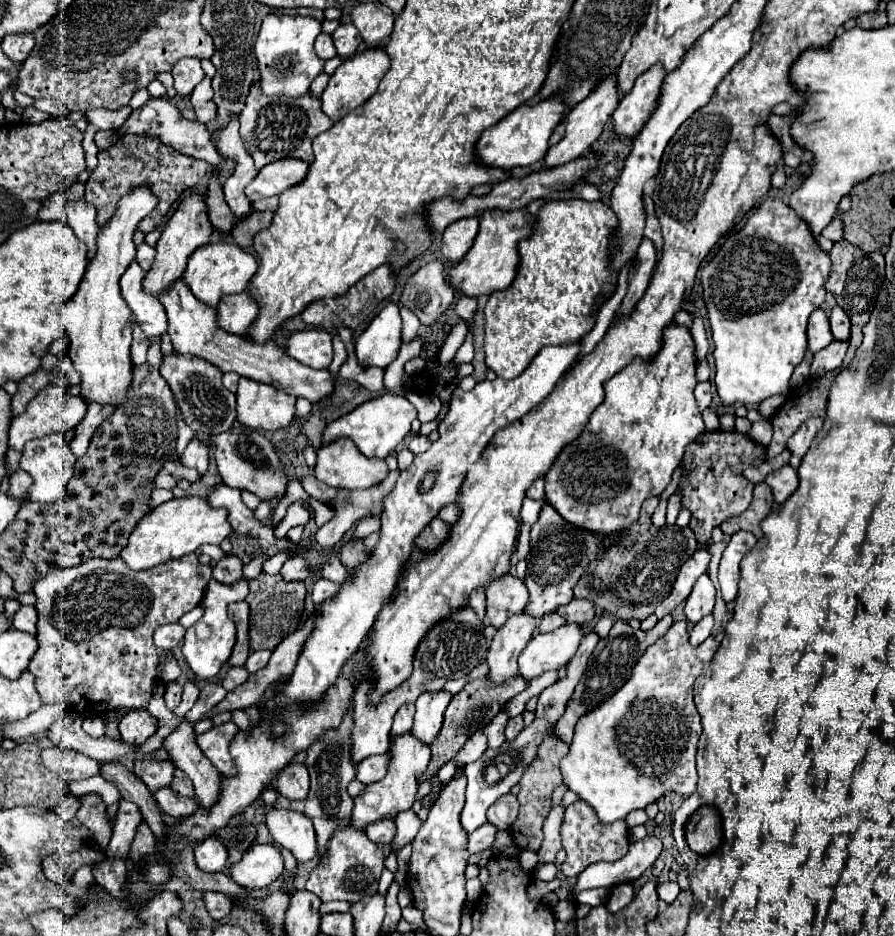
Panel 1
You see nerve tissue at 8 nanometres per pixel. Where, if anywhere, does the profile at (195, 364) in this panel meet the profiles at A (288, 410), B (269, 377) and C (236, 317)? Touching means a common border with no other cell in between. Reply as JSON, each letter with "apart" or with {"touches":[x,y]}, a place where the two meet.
{"A":{"touches":[236,406]},"B":{"touches":[201,357]},"C":"apart"}

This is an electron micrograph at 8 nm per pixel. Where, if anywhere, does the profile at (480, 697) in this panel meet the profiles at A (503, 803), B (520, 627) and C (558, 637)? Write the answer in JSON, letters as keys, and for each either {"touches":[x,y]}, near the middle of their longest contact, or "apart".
{"A":"apart","B":{"touches":[499,682]},"C":{"touches":[521,677]}}

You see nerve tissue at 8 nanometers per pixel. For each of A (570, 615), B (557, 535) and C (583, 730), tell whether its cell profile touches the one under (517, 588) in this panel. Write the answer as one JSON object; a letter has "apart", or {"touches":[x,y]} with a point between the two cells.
{"A":"apart","B":{"touches":[528,593]},"C":"apart"}

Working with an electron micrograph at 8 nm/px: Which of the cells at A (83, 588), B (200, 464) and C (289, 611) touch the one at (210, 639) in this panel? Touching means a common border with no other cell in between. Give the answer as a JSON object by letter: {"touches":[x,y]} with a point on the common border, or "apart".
{"A":{"touches":[204,591]},"B":"apart","C":{"touches":[247,589]}}

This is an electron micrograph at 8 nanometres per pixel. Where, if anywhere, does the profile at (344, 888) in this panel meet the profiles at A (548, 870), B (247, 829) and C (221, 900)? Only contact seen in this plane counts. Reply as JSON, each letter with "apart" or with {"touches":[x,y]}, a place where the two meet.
{"A":"apart","B":"apart","C":"apart"}

